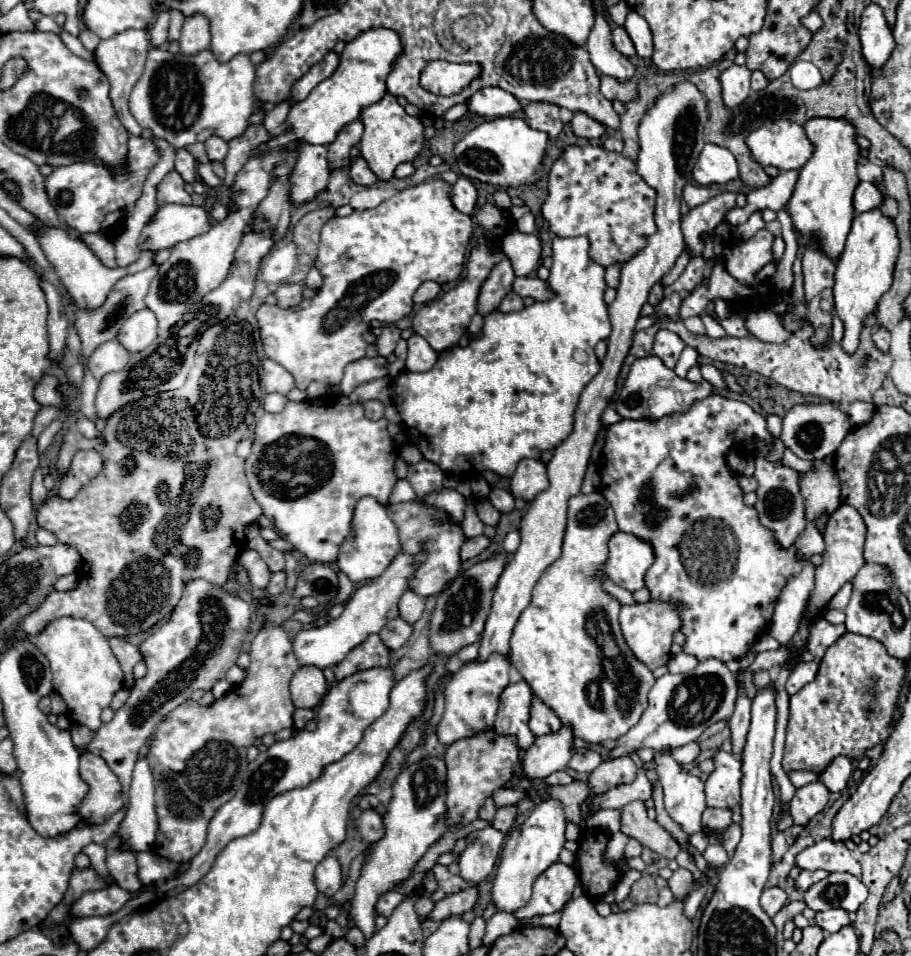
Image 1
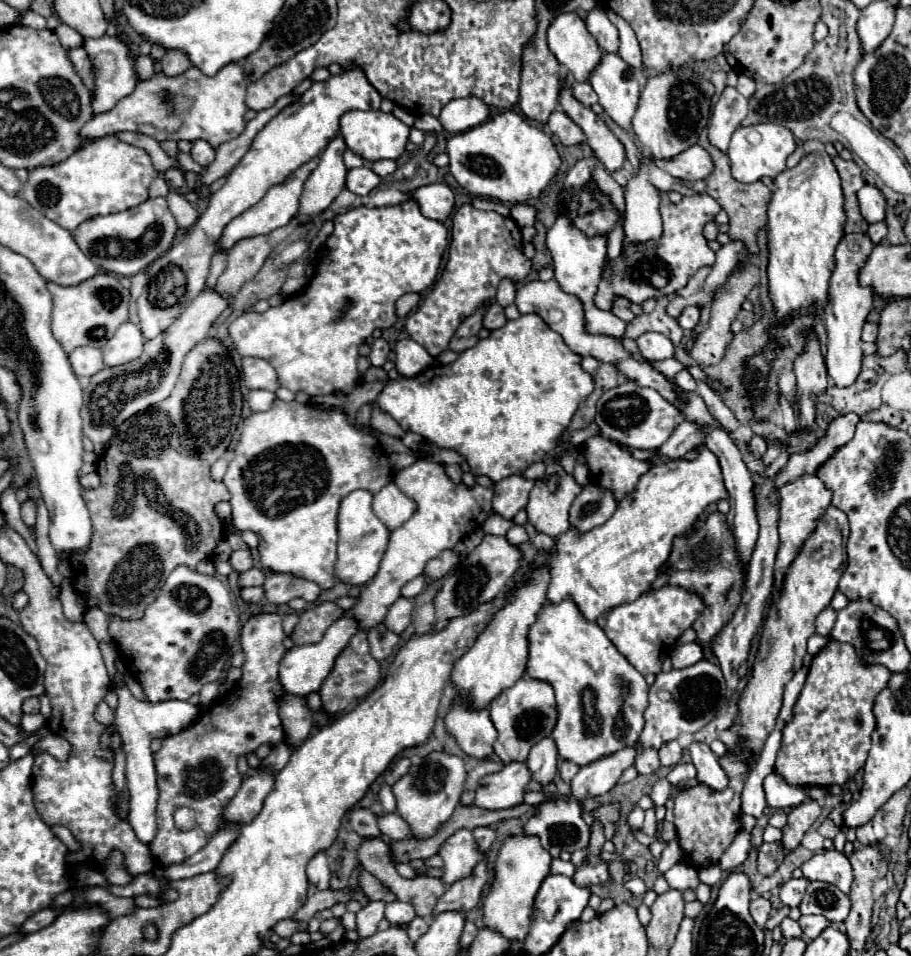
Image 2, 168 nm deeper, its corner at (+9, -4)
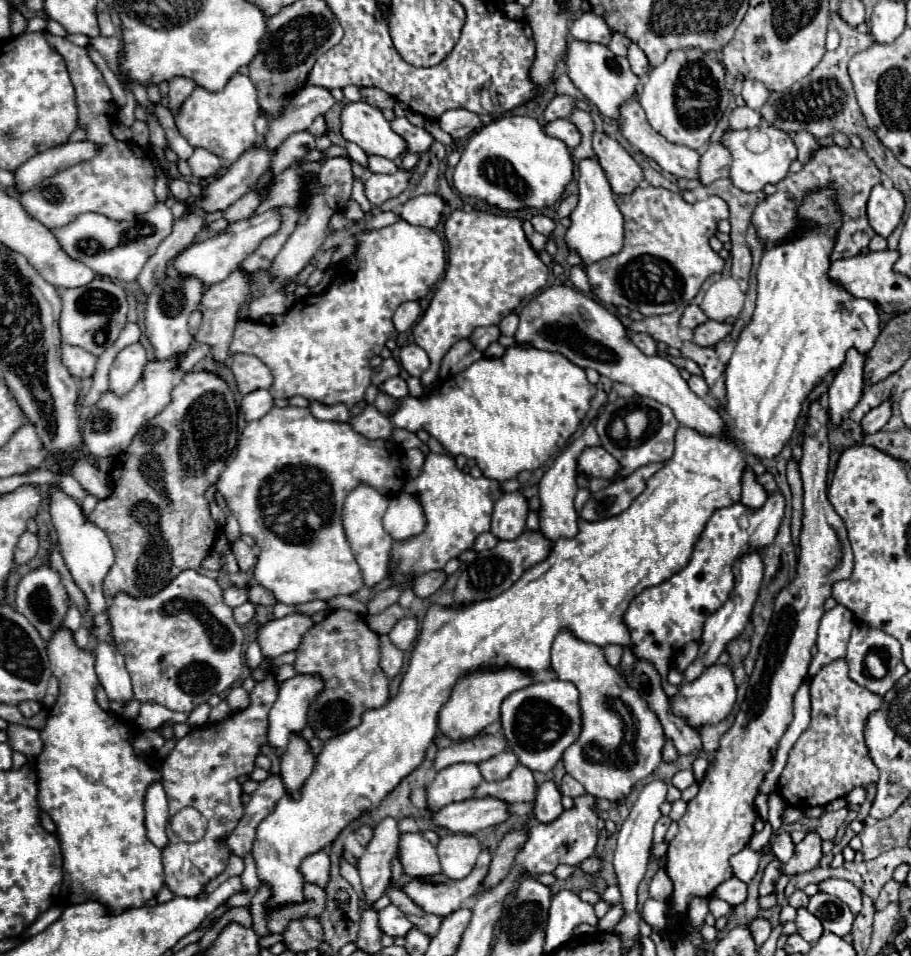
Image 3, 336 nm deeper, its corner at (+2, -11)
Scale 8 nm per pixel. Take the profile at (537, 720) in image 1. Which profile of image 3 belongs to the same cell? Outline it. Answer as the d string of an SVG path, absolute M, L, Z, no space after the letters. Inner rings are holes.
M544 782L538 788L536 802L534 802L534 816L540 824L550 824L550 820L556 820L564 812L560 798L562 794L558 792L554 782Z

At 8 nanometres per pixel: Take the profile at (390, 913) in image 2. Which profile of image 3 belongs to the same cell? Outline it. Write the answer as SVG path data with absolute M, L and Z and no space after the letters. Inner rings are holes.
M390 904L378 912L378 928L384 934L396 938L396 936L406 936L406 932L412 928L412 924L406 920L406 916L402 916L398 906Z

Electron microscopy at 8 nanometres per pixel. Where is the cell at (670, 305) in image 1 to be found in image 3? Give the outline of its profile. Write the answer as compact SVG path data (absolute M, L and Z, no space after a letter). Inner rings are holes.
M686 306L684 314L682 314L682 320L680 320L680 326L684 328L696 328L700 324L704 324L708 320L708 316L698 308L698 306Z

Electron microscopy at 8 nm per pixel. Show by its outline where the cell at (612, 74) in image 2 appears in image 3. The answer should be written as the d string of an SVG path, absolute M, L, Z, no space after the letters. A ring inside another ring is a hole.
M638 98L622 104L620 112L622 112L622 122L620 122L622 134L624 134L624 138L632 146L636 146L642 154L646 154L648 158L652 158L654 162L658 162L662 170L666 170L666 172L670 172L670 174L674 174L678 178L696 178L698 176L698 160L700 160L698 152L692 150L692 148L688 148L688 146L670 144L664 136L660 136L658 132L654 132L654 128L650 128L650 124L646 120L646 114L644 114Z

